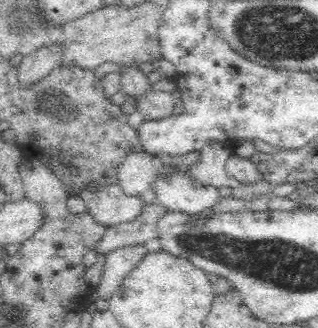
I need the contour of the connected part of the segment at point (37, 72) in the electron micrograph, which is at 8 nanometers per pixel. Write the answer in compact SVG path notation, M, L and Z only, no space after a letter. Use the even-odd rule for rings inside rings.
M59 45L38 49L32 55L24 57L17 69L19 87L30 89L32 85L38 84L38 81L60 67L61 58Z

